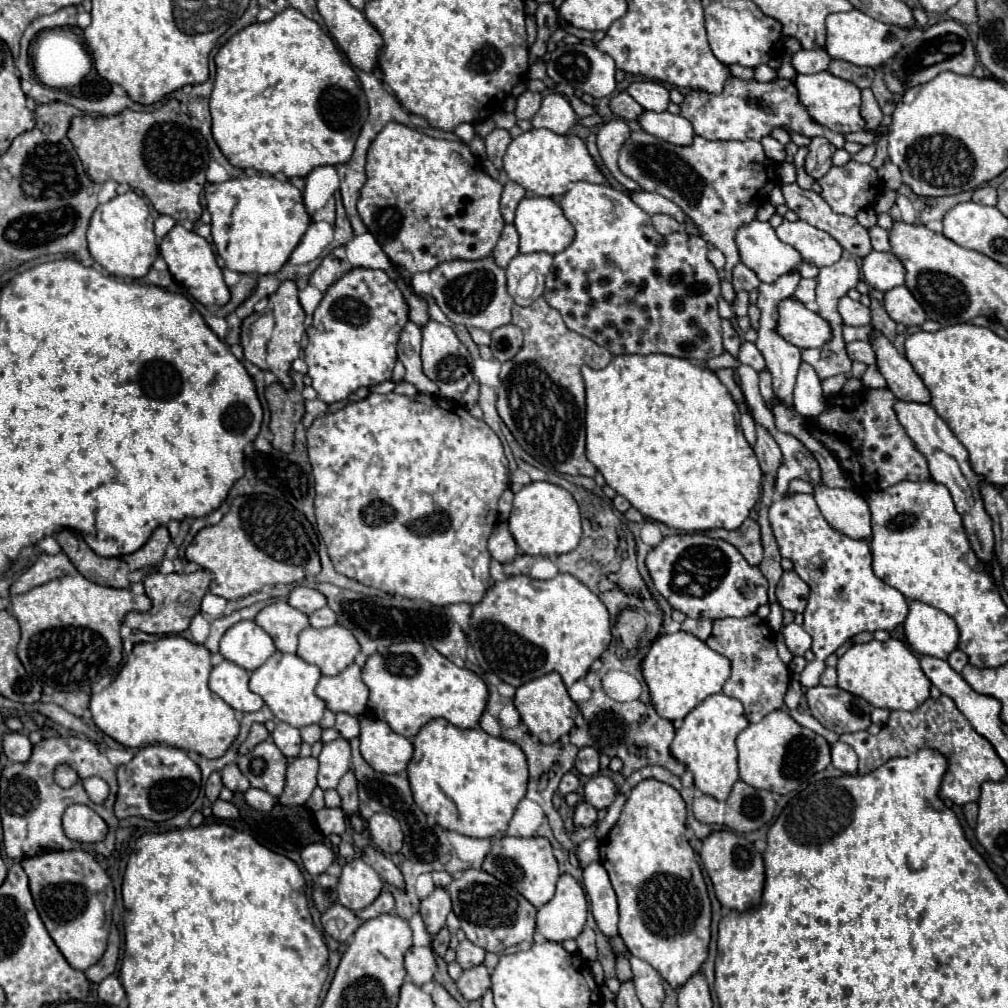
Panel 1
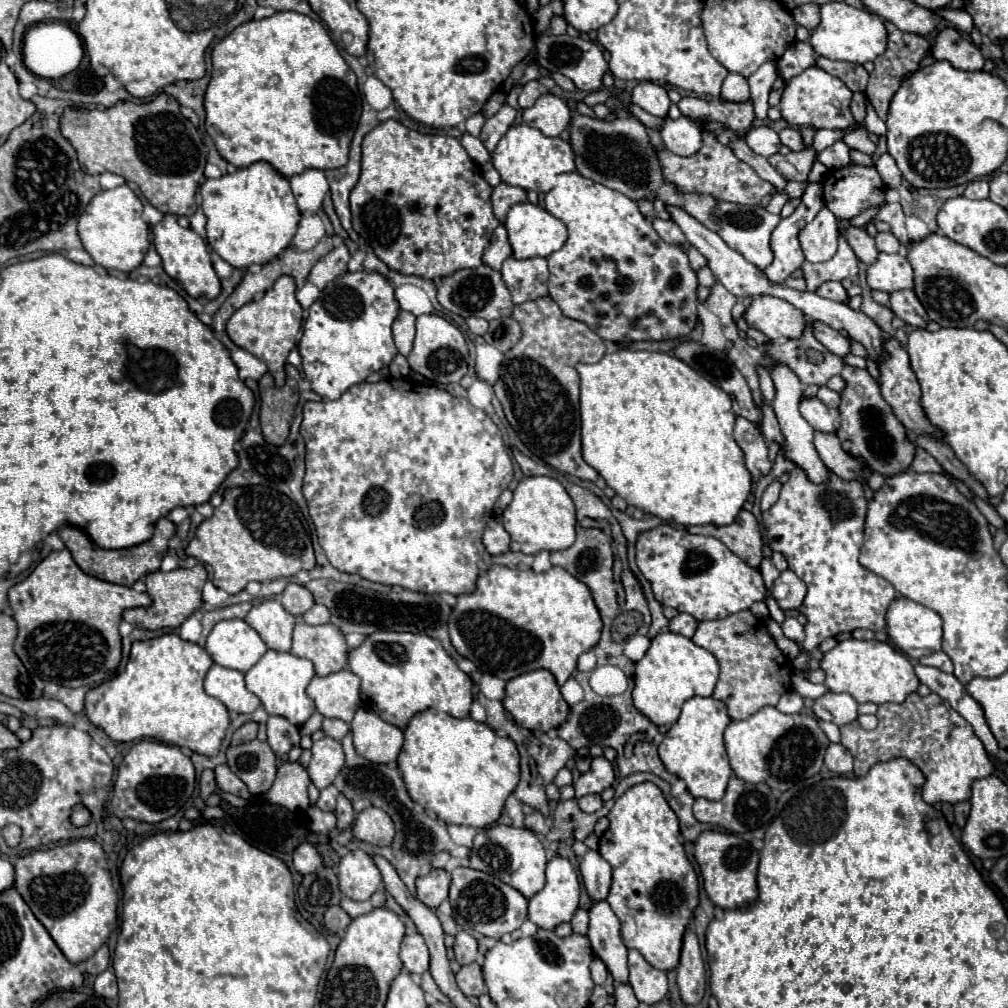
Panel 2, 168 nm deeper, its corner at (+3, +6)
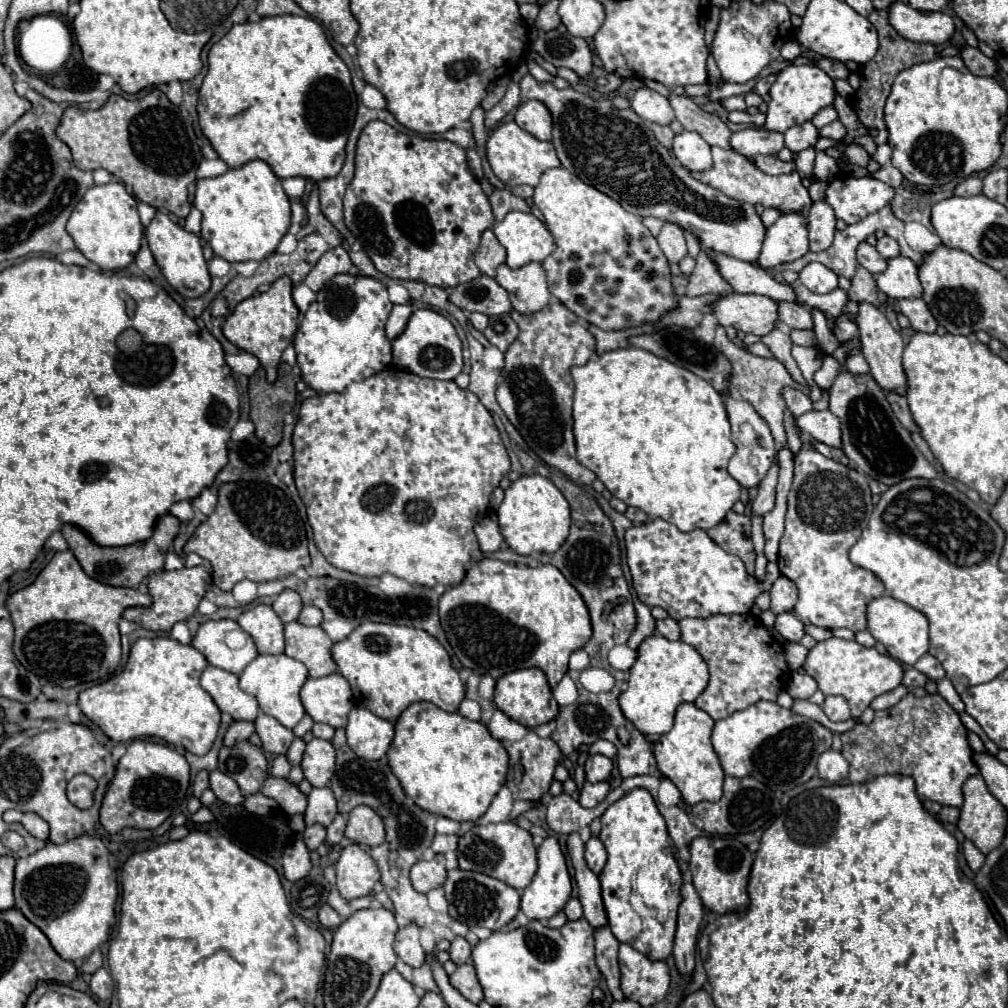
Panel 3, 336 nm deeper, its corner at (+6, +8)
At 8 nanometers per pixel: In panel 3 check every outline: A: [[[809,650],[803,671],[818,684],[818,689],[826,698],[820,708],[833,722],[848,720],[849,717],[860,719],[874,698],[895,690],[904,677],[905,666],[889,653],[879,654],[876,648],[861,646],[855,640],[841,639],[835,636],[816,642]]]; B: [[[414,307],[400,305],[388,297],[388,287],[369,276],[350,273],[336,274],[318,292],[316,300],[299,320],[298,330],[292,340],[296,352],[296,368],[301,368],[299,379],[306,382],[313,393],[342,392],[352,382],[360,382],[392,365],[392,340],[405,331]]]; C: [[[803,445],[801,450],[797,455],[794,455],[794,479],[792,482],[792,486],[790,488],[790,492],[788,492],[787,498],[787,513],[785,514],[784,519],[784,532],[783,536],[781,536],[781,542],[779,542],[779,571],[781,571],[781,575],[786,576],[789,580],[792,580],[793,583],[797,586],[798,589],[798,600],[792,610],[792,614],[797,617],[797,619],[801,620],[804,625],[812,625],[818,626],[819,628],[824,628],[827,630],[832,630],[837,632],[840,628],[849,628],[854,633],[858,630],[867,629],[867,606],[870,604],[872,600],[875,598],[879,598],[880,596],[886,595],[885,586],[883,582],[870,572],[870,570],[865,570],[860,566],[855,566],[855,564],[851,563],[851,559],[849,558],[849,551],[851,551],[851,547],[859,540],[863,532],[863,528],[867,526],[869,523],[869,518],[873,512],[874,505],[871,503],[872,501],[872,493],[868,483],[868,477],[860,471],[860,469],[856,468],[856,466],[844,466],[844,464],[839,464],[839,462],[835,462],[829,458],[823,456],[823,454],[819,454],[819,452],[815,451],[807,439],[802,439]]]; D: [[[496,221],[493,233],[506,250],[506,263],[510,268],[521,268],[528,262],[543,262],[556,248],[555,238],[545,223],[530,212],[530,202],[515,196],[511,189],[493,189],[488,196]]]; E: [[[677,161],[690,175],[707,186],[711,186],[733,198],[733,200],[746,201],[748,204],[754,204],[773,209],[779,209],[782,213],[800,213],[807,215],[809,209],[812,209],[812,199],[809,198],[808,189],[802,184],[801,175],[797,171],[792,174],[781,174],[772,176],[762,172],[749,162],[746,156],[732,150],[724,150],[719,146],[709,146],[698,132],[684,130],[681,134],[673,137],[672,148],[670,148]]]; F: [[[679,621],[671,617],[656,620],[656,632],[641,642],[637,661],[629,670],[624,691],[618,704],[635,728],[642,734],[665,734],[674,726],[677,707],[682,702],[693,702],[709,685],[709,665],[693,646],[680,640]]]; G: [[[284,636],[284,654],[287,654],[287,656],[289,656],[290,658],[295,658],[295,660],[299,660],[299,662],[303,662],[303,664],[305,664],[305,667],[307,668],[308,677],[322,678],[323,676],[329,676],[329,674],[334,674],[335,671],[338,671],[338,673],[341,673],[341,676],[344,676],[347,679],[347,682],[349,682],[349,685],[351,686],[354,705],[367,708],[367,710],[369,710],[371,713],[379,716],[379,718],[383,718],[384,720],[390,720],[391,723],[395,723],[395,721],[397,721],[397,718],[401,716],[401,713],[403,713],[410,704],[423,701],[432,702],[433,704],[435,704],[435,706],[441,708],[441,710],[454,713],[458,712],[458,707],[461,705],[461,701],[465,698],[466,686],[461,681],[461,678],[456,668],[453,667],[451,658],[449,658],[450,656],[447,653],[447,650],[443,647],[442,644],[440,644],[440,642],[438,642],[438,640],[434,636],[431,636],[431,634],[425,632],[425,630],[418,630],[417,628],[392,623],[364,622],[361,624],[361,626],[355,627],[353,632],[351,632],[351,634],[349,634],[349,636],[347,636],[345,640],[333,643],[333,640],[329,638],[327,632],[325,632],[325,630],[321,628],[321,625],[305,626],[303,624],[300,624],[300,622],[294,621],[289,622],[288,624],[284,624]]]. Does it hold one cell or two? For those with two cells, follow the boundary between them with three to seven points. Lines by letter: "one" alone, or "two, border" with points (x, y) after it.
A: two, border (826, 696), (830, 694), (840, 695), (848, 704), (851, 716)
B: two, border (395, 303), (390, 309), (385, 323), (385, 334), (391, 341)
C: one
D: two, border (529, 212), (513, 209), (496, 222)
E: two, border (712, 146), (710, 148), (710, 166), (707, 169), (690, 171)
F: two, border (656, 631), (668, 639), (679, 639)
G: two, border (333, 643), (331, 654), (338, 670)

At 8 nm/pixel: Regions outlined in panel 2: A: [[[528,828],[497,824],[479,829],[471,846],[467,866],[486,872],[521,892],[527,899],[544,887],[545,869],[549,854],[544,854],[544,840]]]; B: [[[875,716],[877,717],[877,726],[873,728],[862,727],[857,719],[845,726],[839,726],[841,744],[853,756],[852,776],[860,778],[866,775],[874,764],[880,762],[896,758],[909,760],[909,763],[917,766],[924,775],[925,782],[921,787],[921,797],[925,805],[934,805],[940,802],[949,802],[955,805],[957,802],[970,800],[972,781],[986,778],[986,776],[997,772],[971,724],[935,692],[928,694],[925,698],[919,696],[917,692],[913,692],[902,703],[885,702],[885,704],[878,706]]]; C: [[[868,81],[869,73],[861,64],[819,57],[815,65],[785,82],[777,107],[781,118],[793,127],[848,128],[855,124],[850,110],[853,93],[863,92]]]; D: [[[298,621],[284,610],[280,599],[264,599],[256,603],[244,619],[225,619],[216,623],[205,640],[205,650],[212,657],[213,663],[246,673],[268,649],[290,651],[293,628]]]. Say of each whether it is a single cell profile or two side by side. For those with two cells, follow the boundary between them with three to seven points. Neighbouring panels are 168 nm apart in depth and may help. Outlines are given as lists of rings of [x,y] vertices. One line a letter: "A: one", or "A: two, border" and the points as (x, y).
A: one
B: one
C: two, border (815, 65), (817, 64), (825, 71), (835, 75), (852, 93)
D: two, border (242, 619), (256, 633), (269, 648)

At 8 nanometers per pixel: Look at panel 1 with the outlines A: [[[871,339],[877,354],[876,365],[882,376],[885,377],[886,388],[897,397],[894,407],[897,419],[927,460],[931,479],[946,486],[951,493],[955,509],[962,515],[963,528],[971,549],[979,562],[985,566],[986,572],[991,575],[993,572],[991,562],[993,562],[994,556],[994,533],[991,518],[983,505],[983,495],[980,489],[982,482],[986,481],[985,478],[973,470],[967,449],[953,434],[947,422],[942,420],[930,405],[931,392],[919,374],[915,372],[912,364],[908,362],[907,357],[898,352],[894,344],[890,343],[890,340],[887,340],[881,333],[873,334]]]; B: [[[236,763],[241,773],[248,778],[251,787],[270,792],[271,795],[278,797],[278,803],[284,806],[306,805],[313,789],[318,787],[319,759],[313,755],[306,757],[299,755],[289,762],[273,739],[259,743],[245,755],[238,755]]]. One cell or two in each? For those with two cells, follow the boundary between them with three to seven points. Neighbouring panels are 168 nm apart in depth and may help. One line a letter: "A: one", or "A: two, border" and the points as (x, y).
A: two, border (897, 400), (913, 401), (929, 404)
B: two, border (289, 762), (285, 771), (284, 787), (278, 797)

